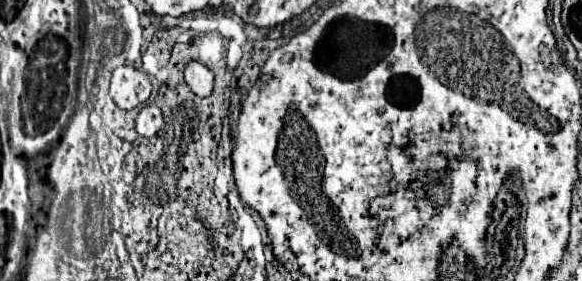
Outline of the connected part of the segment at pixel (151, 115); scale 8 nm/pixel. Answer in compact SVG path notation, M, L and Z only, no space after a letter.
M145 105L137 115L137 133L143 137L155 135L163 125L163 115L157 105Z

